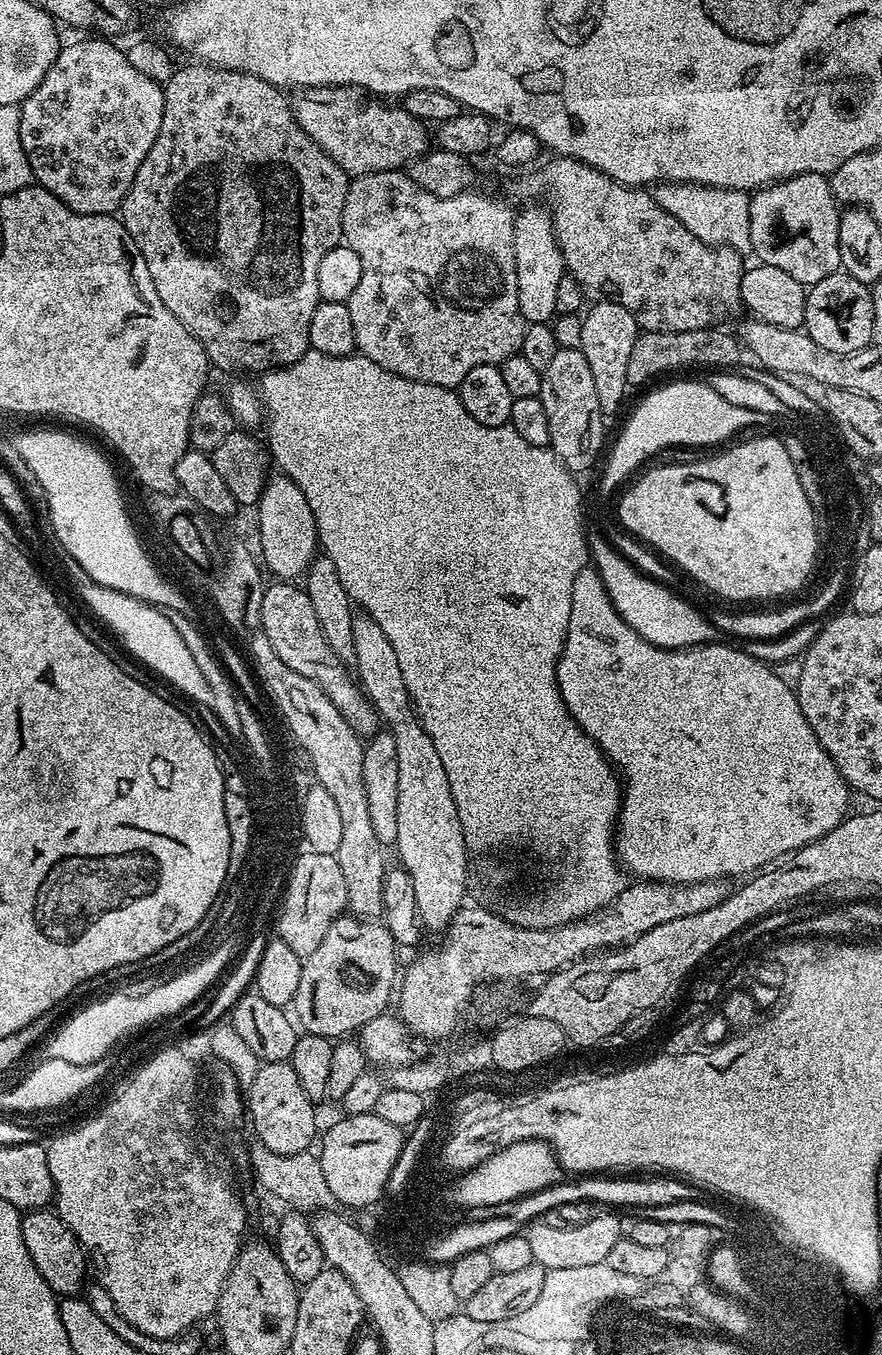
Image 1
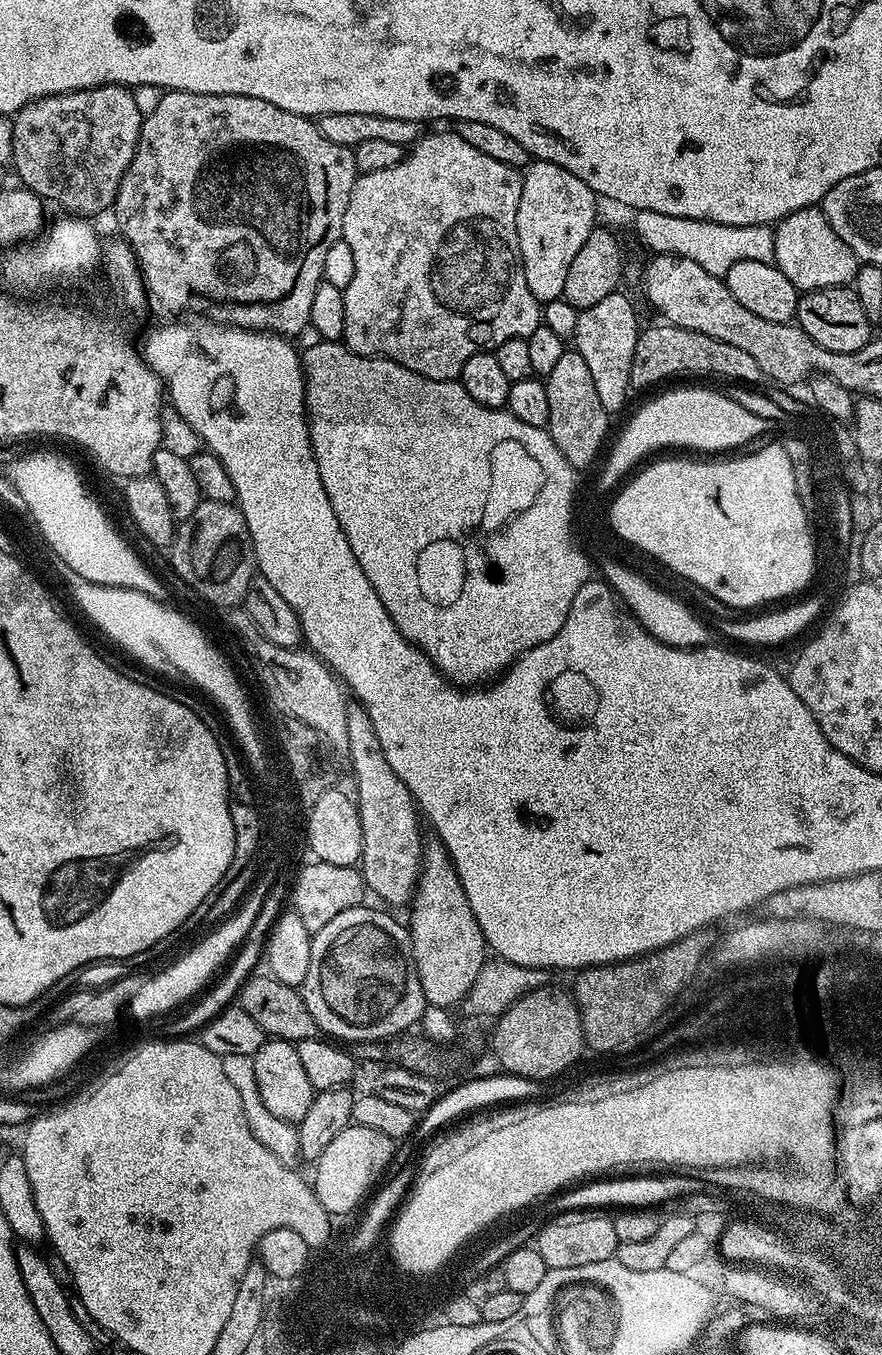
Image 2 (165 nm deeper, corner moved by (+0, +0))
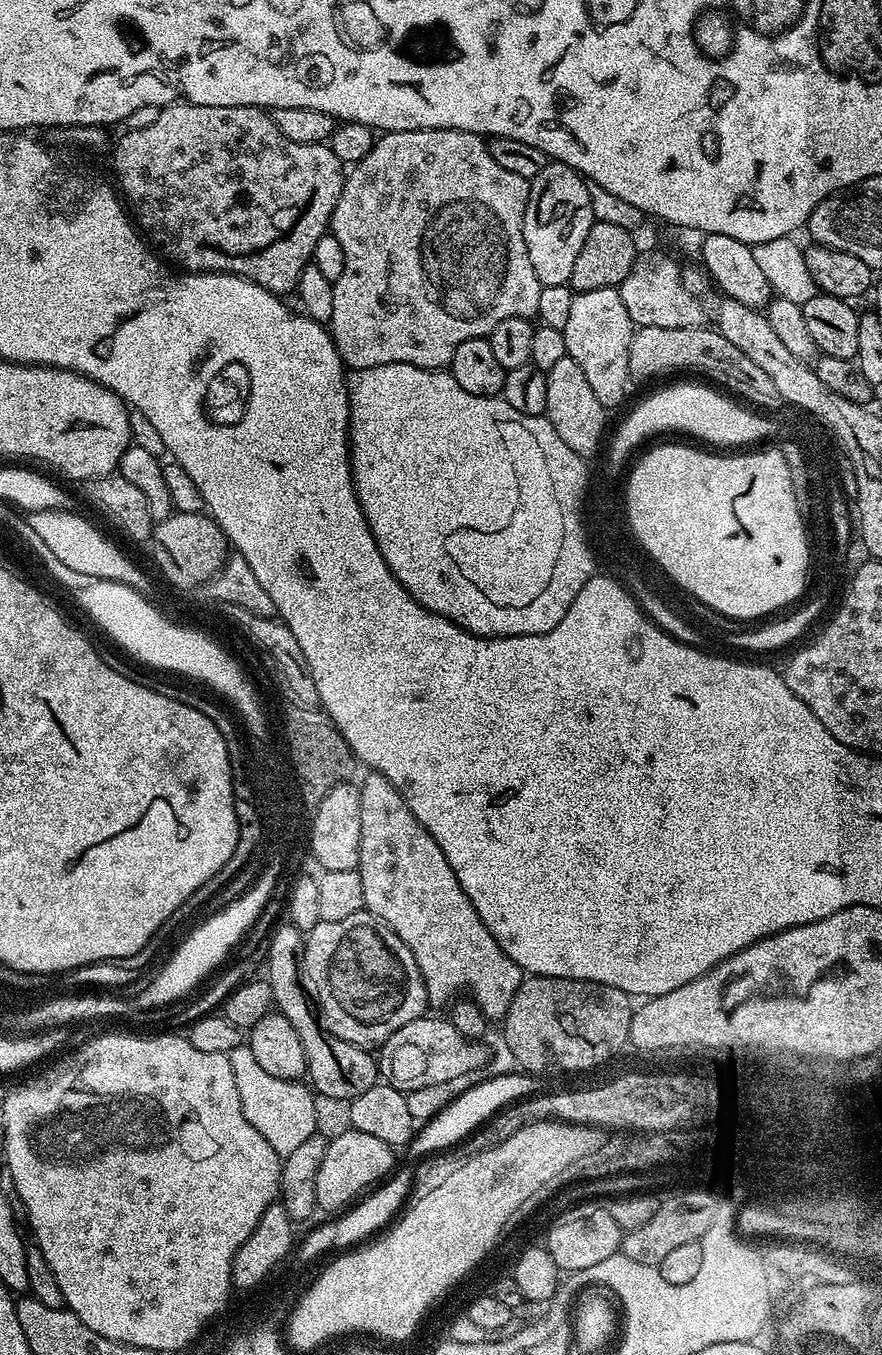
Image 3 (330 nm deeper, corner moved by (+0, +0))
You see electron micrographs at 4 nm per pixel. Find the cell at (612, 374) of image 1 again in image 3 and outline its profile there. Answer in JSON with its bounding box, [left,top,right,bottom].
[564,288,634,410]

